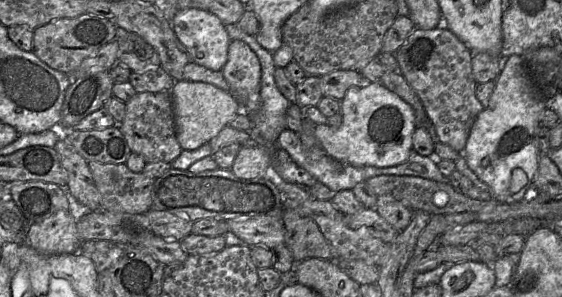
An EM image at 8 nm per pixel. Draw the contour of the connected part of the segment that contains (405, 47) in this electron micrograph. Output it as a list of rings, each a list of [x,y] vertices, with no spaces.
[[[415,27],[404,44],[395,52],[399,72],[420,98],[429,122],[434,128],[434,137],[460,152],[465,148],[471,128],[484,109],[476,97],[476,85],[471,67],[472,52],[447,28],[423,30]]]

